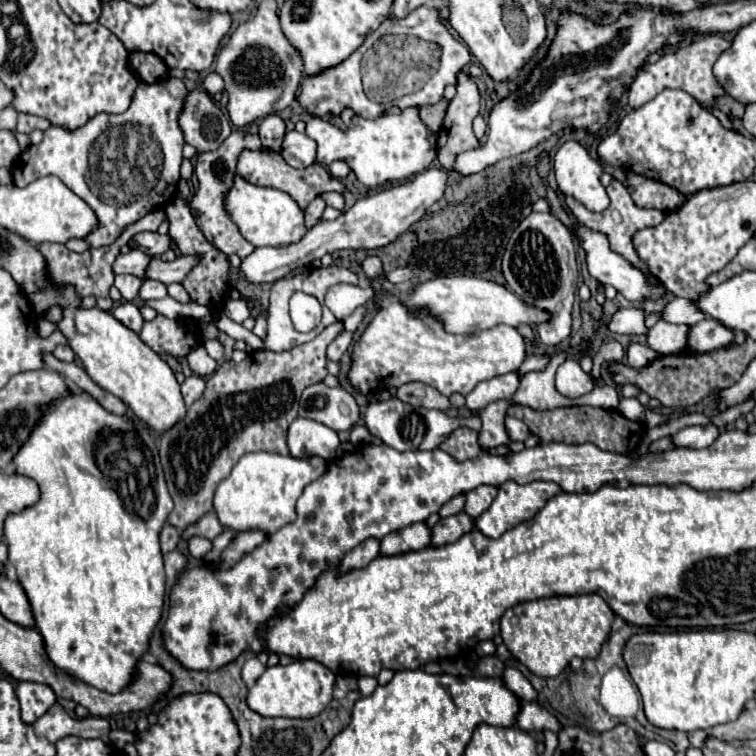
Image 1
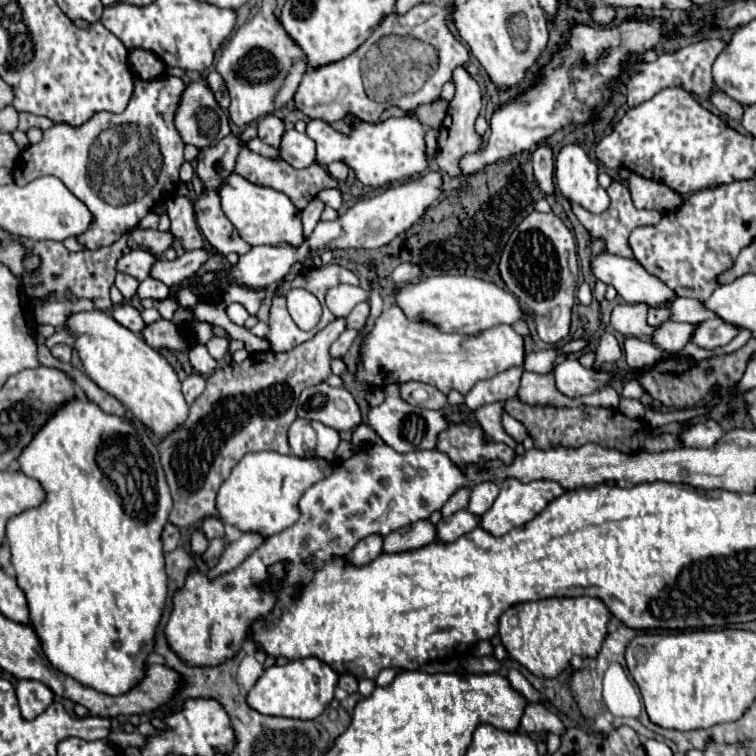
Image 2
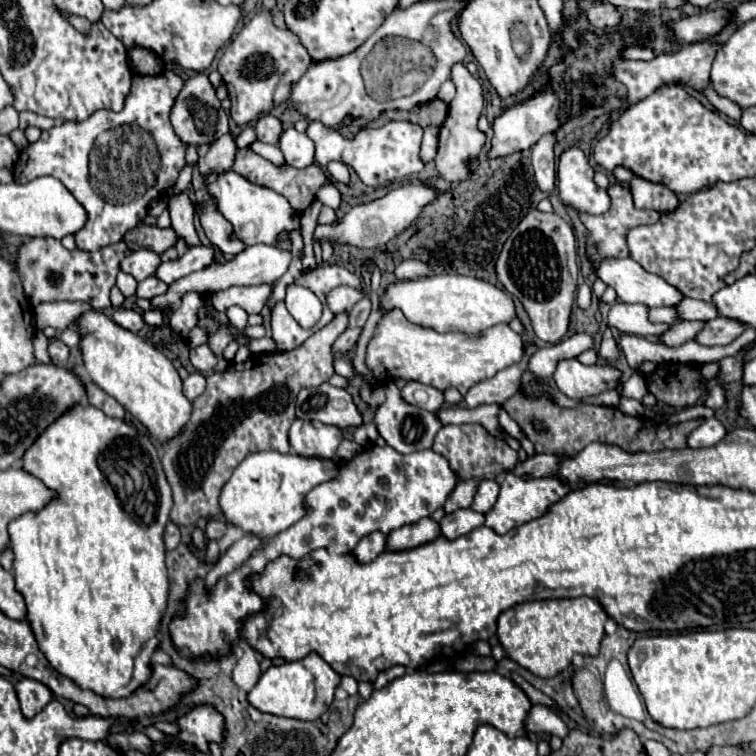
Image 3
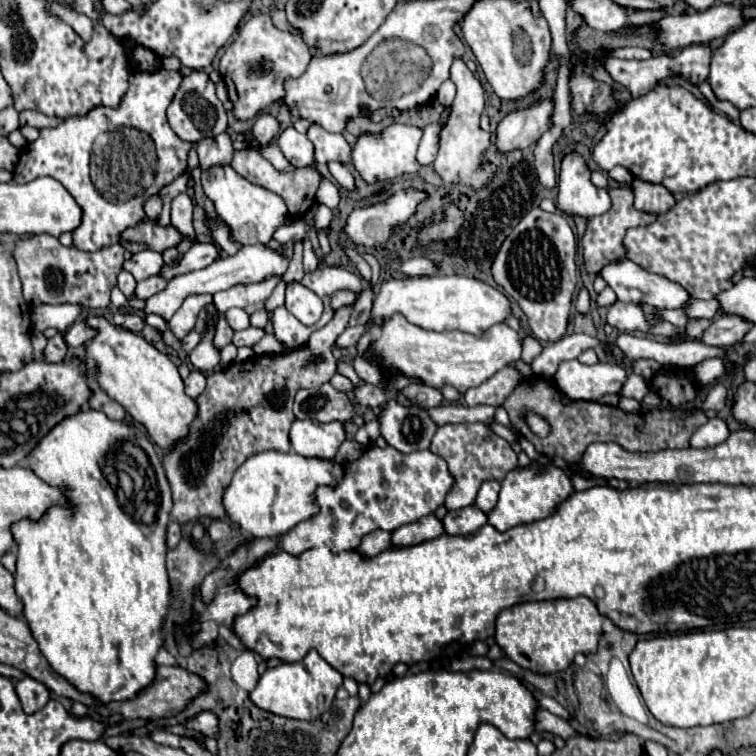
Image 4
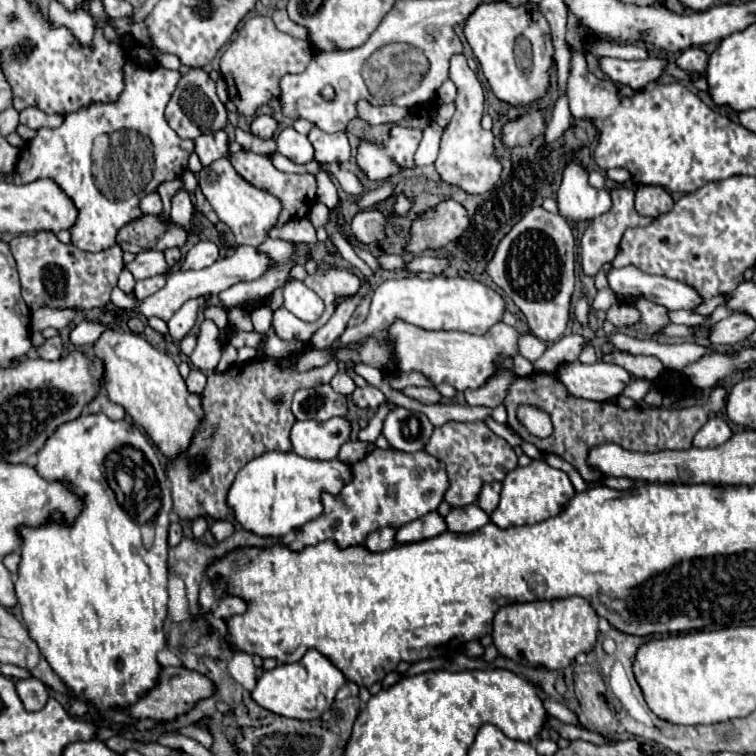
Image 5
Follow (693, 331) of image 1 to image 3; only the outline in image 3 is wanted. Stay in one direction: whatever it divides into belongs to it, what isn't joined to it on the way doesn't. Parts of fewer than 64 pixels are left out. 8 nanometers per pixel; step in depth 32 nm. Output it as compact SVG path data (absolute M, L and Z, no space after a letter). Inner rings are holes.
M718 316L718 318L706 322L706 328L698 334L696 342L704 344L704 346L726 346L732 340L736 340L746 328L748 326L738 320Z

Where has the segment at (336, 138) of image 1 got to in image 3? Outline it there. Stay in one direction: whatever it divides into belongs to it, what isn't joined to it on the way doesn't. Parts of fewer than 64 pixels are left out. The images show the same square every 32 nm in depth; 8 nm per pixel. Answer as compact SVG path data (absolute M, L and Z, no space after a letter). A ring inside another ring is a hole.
M310 122L308 138L316 144L316 164L326 166L332 160L344 162L352 166L368 186L382 186L384 182L394 182L410 174L418 174L424 164L418 158L420 142L422 142L422 128L410 122L390 122L382 128L370 130L370 138L366 132L360 132L354 140L346 140L340 132L332 132L324 128L320 122Z

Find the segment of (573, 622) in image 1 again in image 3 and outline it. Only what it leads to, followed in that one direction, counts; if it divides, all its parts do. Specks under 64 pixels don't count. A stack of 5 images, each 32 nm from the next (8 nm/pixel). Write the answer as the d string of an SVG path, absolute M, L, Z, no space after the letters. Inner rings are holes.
M560 598L522 602L498 616L498 640L506 654L528 668L532 674L550 678L570 666L574 654L596 656L604 638L604 622L608 620L602 606L588 598Z

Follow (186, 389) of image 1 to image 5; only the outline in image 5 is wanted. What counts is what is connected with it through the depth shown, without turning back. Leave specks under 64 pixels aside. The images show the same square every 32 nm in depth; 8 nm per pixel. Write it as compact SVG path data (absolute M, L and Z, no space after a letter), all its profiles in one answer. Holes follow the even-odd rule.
M192 368L190 374L188 374L188 378L186 378L186 384L188 384L190 392L200 394L204 390L204 386L206 386L206 374L200 372L198 368Z

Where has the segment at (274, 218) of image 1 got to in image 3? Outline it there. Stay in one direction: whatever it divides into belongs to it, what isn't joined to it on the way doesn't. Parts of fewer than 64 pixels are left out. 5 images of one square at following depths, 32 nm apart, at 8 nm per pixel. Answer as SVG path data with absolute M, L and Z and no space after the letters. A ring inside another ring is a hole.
M234 170L220 172L220 174L206 174L204 184L208 194L216 200L218 212L232 224L234 234L238 240L244 244L276 244L278 242L278 232L288 230L290 232L291 251L300 253L304 248L302 234L298 232L300 226L300 216L292 212L290 204L280 196L278 192L272 192L270 188L258 186L236 174Z

